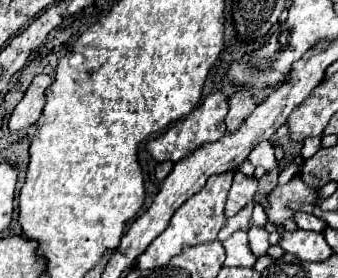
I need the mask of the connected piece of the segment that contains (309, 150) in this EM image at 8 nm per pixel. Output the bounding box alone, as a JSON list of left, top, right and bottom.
[299,136,321,160]

